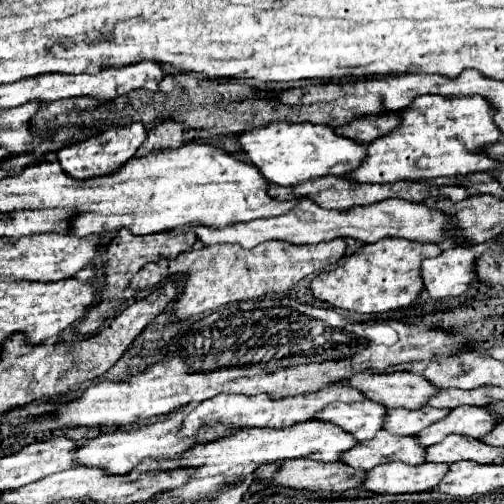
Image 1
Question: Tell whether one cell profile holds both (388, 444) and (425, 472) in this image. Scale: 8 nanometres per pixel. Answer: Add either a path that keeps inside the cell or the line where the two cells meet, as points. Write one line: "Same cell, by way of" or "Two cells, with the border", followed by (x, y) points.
Two cells, with the border (366, 472), (375, 469), (378, 465), (391, 464), (392, 461), (399, 461), (405, 463), (406, 465), (413, 466), (420, 465), (420, 463), (425, 462)

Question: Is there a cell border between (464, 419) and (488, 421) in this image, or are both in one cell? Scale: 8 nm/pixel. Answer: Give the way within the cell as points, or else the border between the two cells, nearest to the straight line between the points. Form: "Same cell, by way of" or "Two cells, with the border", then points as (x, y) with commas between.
Same cell, by way of (477, 416)

